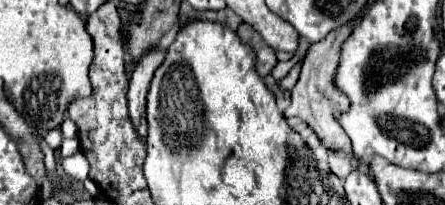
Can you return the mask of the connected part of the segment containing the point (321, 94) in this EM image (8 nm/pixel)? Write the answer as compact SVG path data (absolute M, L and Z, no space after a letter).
M342 26L334 32L330 32L324 40L312 44L308 48L308 54L302 62L302 72L300 72L300 80L292 90L292 104L284 110L286 118L292 116L300 116L318 136L320 140L338 152L346 152L348 156L352 156L352 148L348 142L348 136L344 134L342 126L336 120L336 114L348 110L348 98L334 88L334 72L338 68L338 60L340 60L340 48L344 44L344 40L348 38L348 34L352 32L352 26Z

